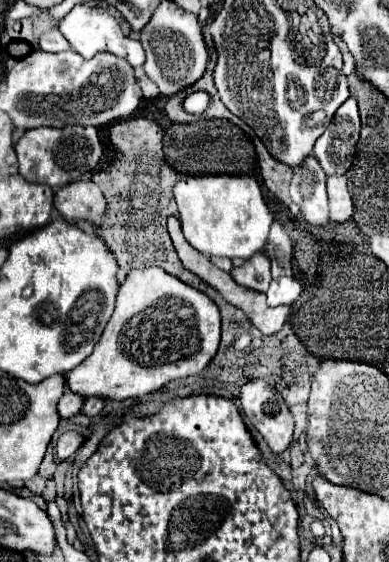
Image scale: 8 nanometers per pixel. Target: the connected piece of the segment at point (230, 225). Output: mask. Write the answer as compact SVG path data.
M182 175L174 185L174 199L180 211L180 225L186 241L200 253L212 257L250 259L262 251L272 215L262 199L260 185L250 175Z

